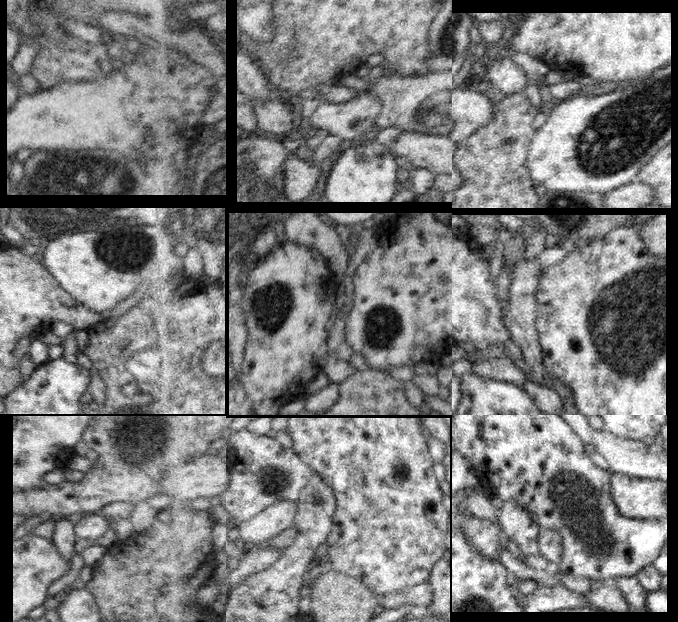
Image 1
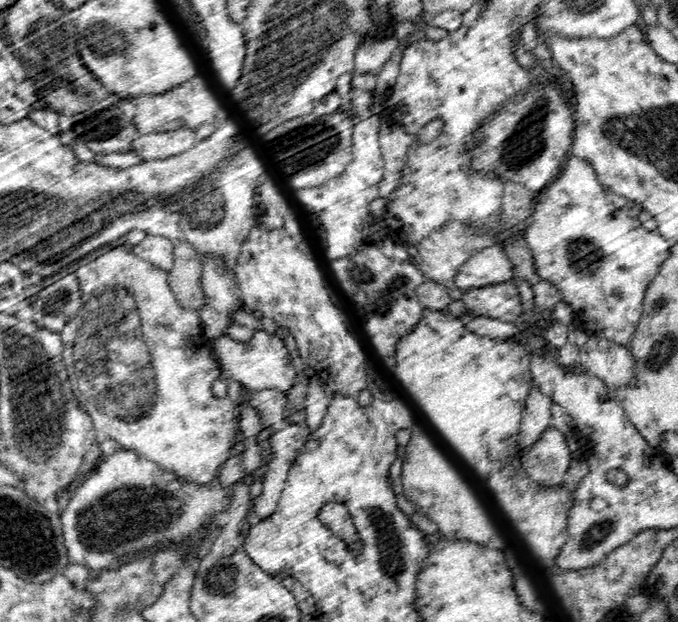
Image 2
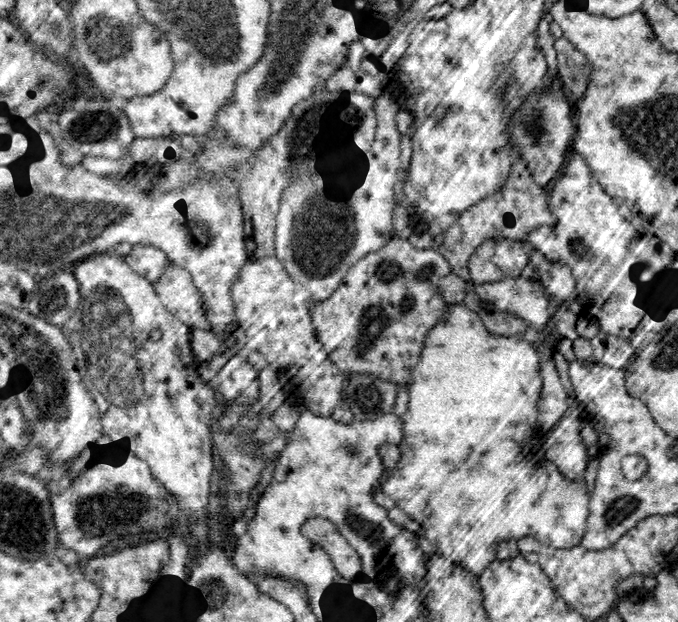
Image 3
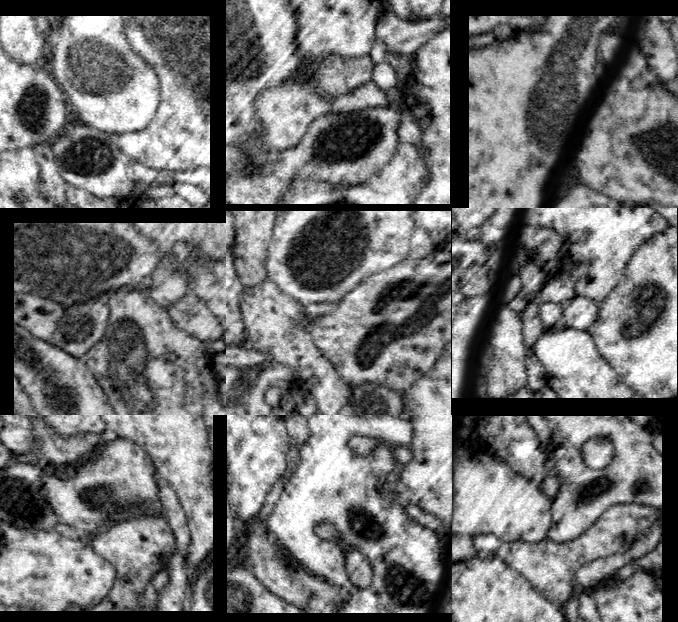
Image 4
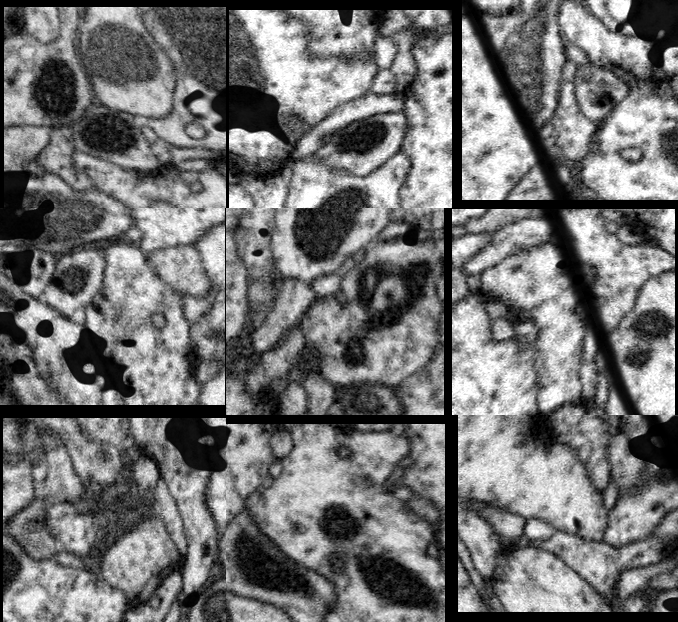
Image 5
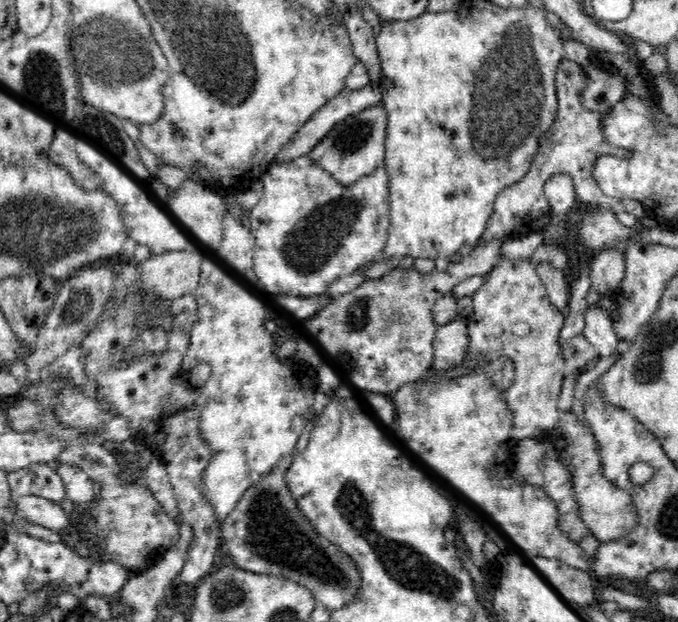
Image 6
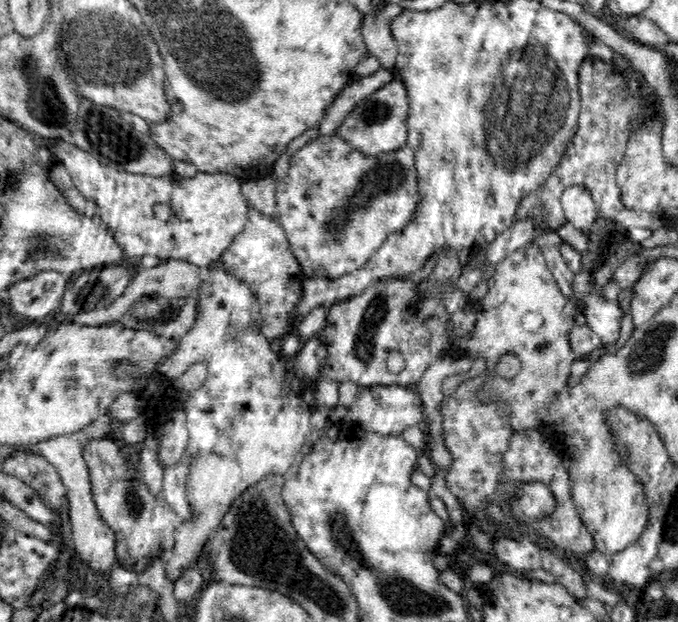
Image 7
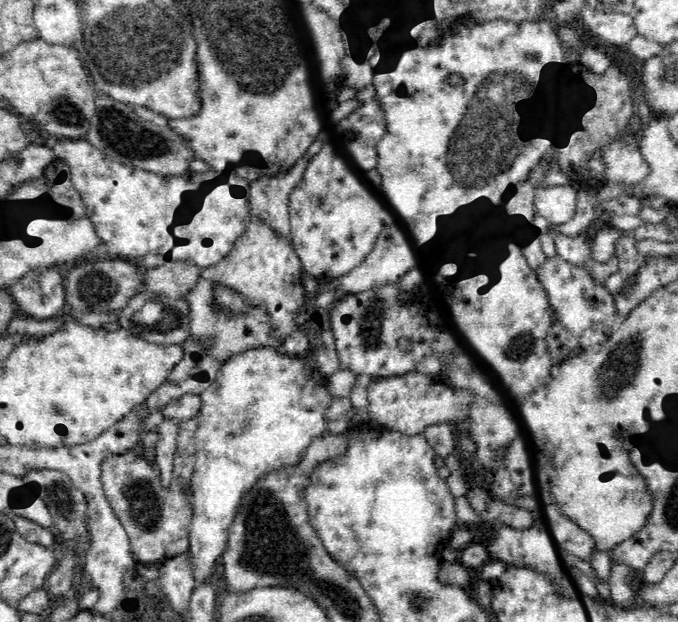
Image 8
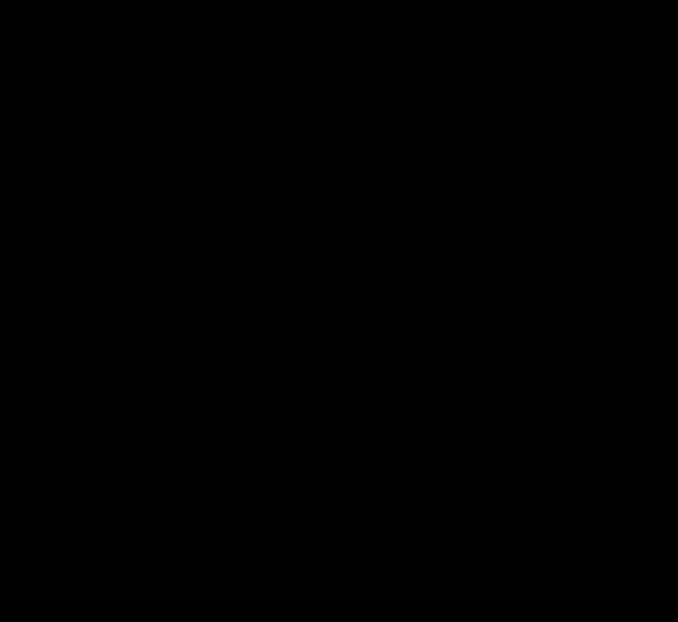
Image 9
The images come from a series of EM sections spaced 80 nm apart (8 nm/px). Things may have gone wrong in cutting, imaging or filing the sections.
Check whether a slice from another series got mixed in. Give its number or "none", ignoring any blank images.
1

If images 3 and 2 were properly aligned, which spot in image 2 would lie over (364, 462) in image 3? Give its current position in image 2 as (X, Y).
(384, 445)

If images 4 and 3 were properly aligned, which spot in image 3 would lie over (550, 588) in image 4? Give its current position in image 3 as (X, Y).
(584, 596)

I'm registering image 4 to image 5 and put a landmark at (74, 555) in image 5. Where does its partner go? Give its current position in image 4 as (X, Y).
(63, 521)

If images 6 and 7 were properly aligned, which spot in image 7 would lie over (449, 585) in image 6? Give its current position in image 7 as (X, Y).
(441, 609)

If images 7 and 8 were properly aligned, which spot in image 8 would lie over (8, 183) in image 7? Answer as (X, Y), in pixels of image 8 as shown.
(3, 177)

